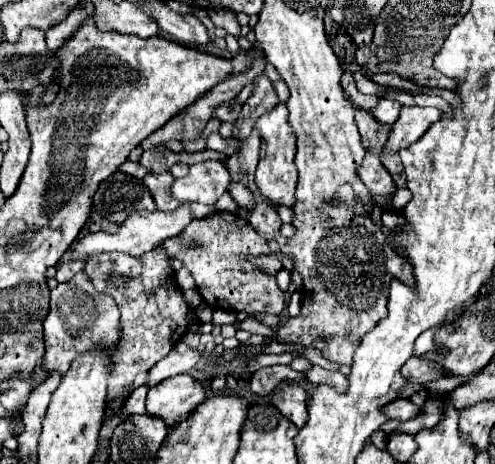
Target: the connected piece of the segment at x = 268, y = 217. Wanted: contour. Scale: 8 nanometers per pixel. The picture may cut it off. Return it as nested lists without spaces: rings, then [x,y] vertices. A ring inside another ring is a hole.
[[[254,202],[252,208],[248,208],[248,222],[266,240],[274,240],[282,226],[280,216],[270,202]]]

